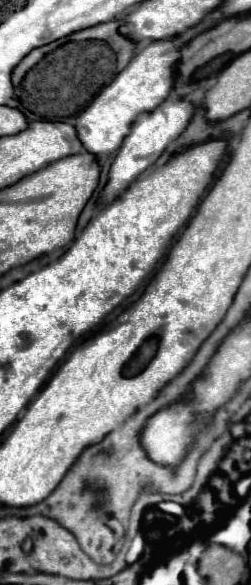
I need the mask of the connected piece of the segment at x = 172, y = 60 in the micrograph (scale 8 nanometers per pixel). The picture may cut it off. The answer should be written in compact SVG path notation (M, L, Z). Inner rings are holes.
M172 40L150 42L140 54L92 100L92 104L76 118L74 126L84 148L98 156L98 160L110 156L122 146L126 132L130 132L130 124L142 114L152 112L166 100L172 90L174 64L178 62L178 46Z

